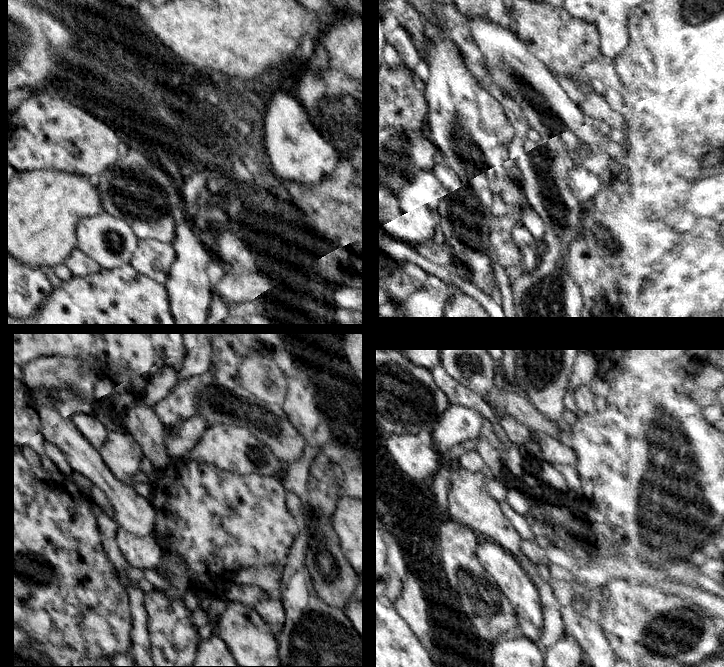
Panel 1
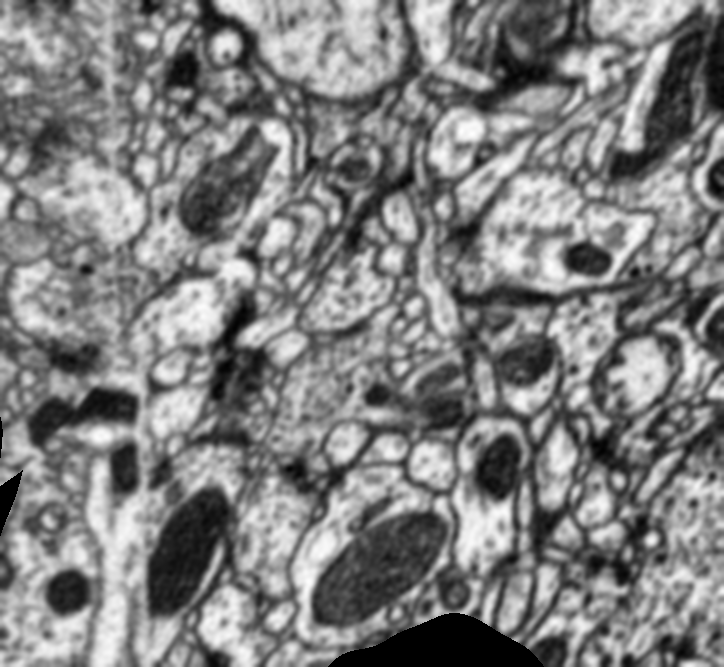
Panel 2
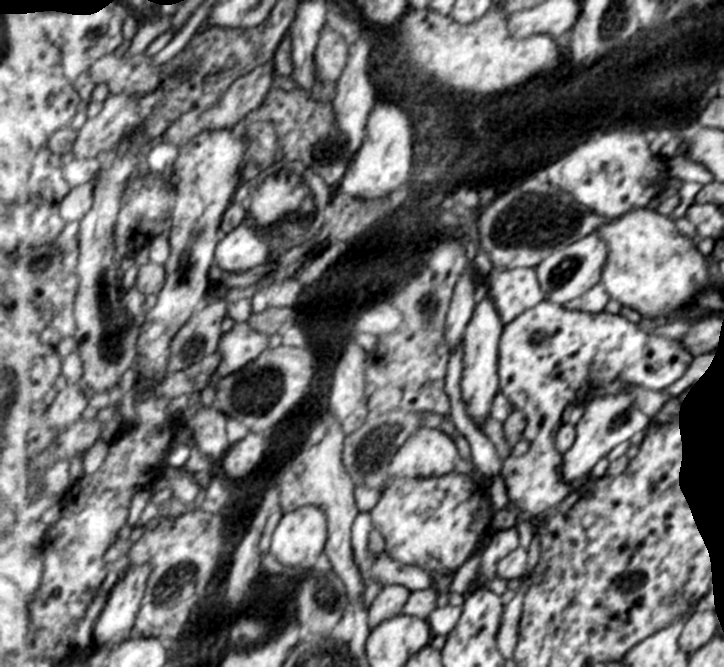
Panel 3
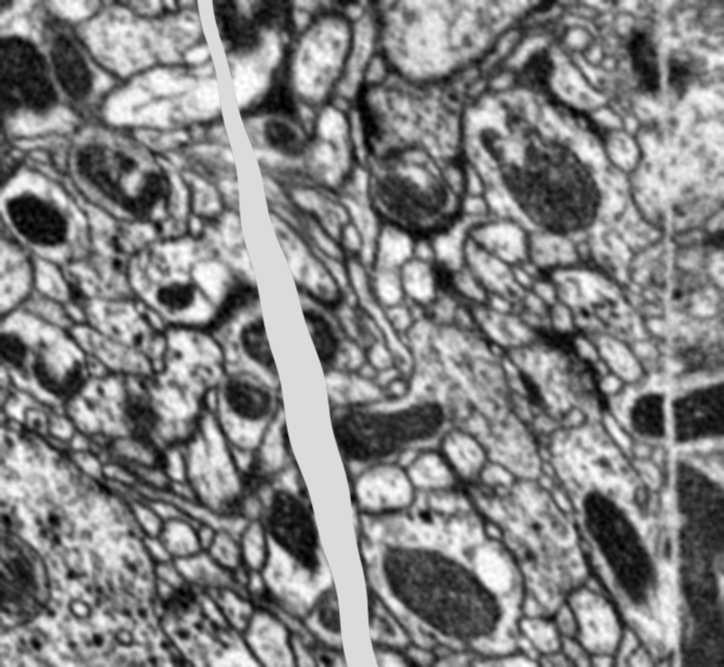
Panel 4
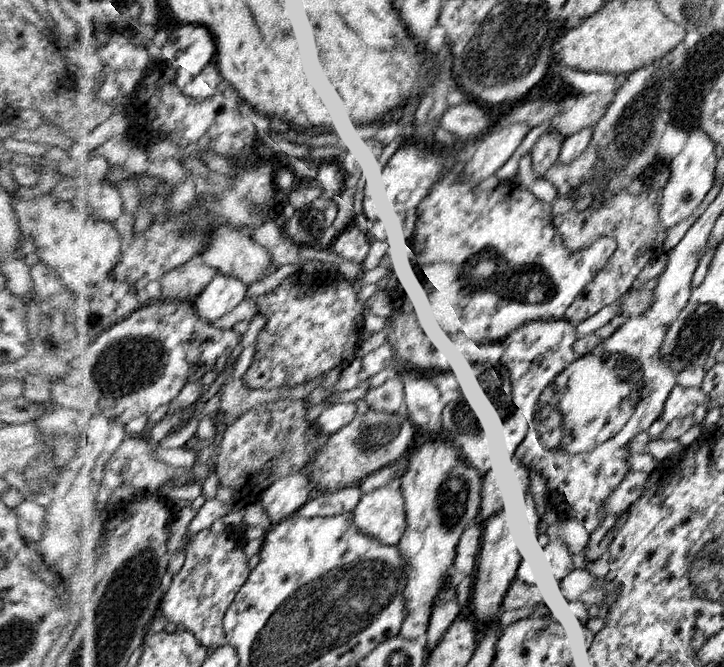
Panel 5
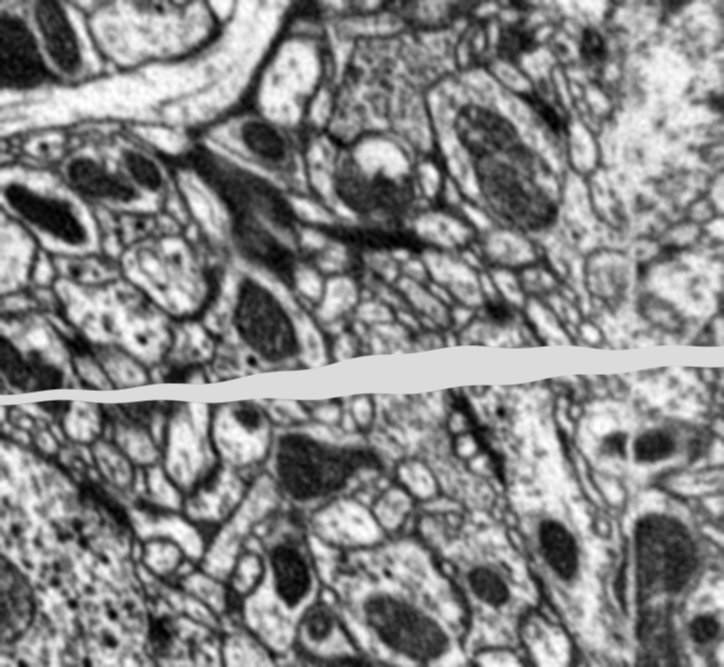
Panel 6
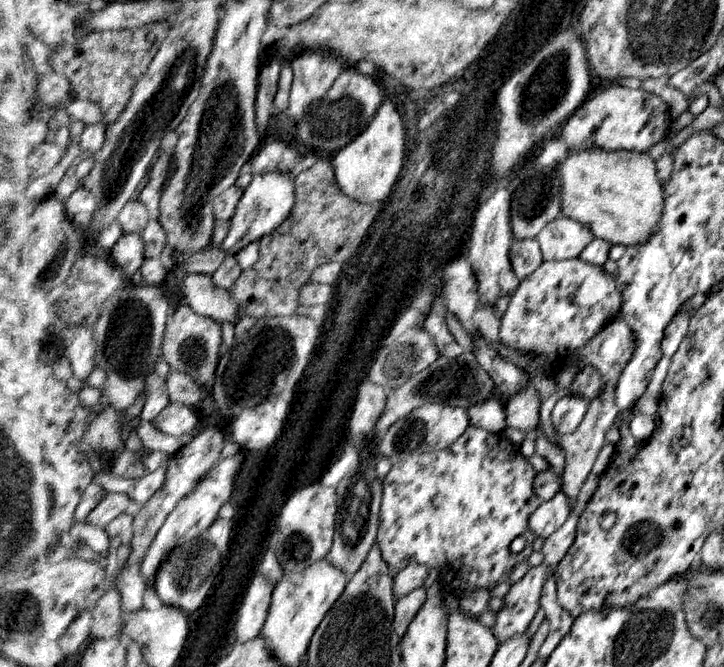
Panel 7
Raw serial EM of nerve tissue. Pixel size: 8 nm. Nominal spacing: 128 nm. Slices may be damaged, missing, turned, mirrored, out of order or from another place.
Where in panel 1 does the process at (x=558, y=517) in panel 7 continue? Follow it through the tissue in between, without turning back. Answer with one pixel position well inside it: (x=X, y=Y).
(x=143, y=553)

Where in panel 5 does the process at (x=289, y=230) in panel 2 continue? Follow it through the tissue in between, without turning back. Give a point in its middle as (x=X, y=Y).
(x=226, y=293)

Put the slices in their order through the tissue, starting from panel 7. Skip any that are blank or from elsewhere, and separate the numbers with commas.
7, 1, 3, 6, 4, 2, 5

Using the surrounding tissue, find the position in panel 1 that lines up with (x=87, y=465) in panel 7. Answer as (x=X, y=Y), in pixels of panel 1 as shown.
(x=581, y=485)

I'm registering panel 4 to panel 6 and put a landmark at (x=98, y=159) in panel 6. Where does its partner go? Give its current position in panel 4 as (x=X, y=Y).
(x=102, y=171)

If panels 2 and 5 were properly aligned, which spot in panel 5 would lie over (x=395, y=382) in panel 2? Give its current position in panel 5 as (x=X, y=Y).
(x=348, y=432)

